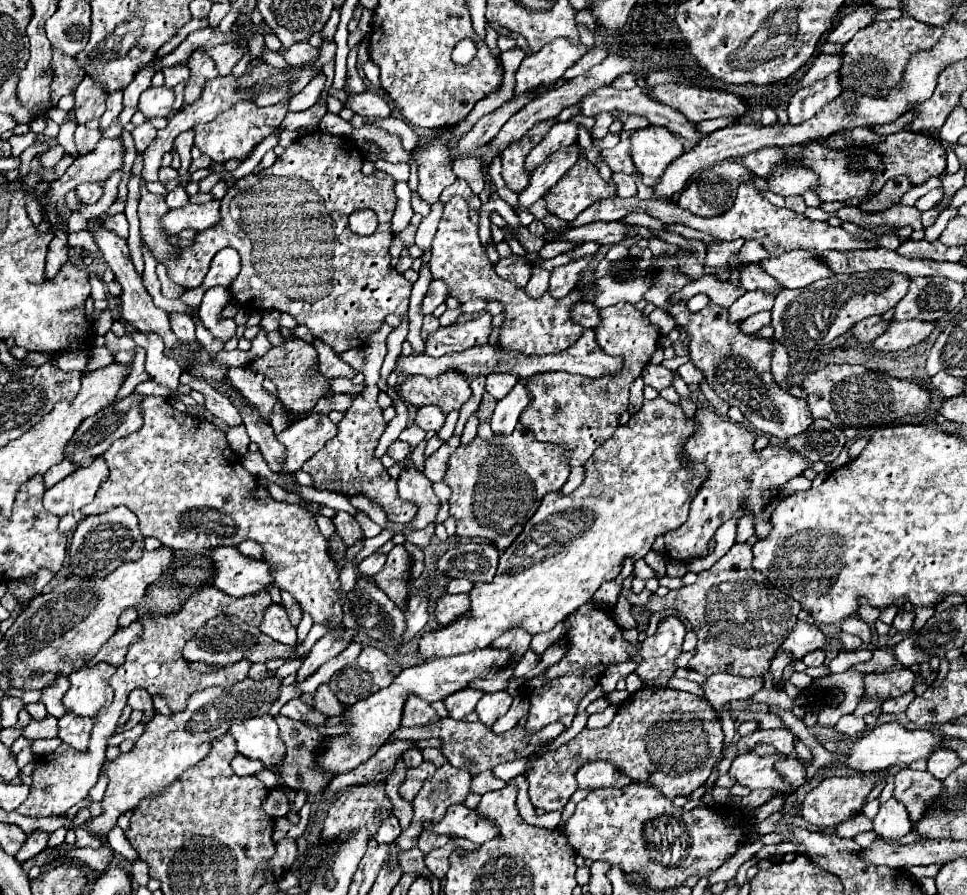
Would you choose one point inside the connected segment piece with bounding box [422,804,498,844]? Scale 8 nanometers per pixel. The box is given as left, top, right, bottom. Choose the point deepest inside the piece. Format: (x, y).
(459, 821)

